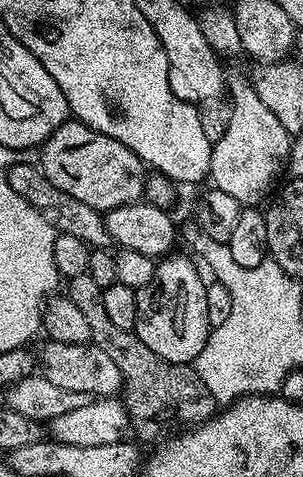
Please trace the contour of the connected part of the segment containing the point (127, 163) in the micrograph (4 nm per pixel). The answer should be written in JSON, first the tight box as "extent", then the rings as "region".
{"extent":[39,119,147,213],"region":[[[76,119],[66,120],[43,142],[39,154],[40,169],[51,185],[96,211],[104,213],[119,205],[138,202],[144,196],[147,169],[138,155]]]}

